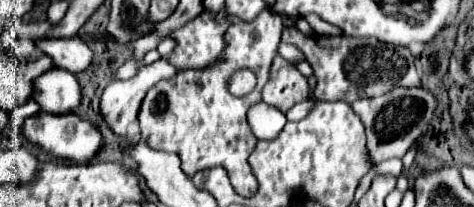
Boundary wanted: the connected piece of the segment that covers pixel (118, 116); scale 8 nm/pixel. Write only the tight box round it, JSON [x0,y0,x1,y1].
[99,59,177,137]

